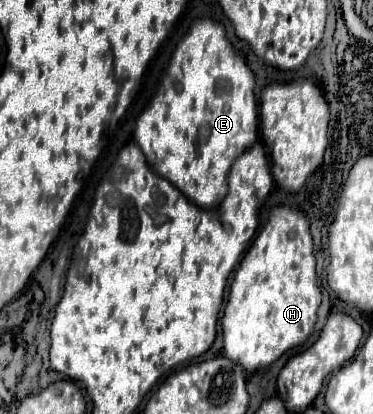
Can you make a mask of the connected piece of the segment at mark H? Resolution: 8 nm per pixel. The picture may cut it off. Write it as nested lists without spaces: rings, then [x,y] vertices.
[[[284,205],[272,209],[268,223],[260,229],[252,247],[246,251],[230,285],[230,295],[222,317],[224,357],[242,365],[246,371],[256,371],[260,367],[272,365],[292,347],[308,341],[308,337],[314,333],[316,311],[322,301],[322,293],[316,283],[316,257],[312,245],[308,217],[302,211]]]

